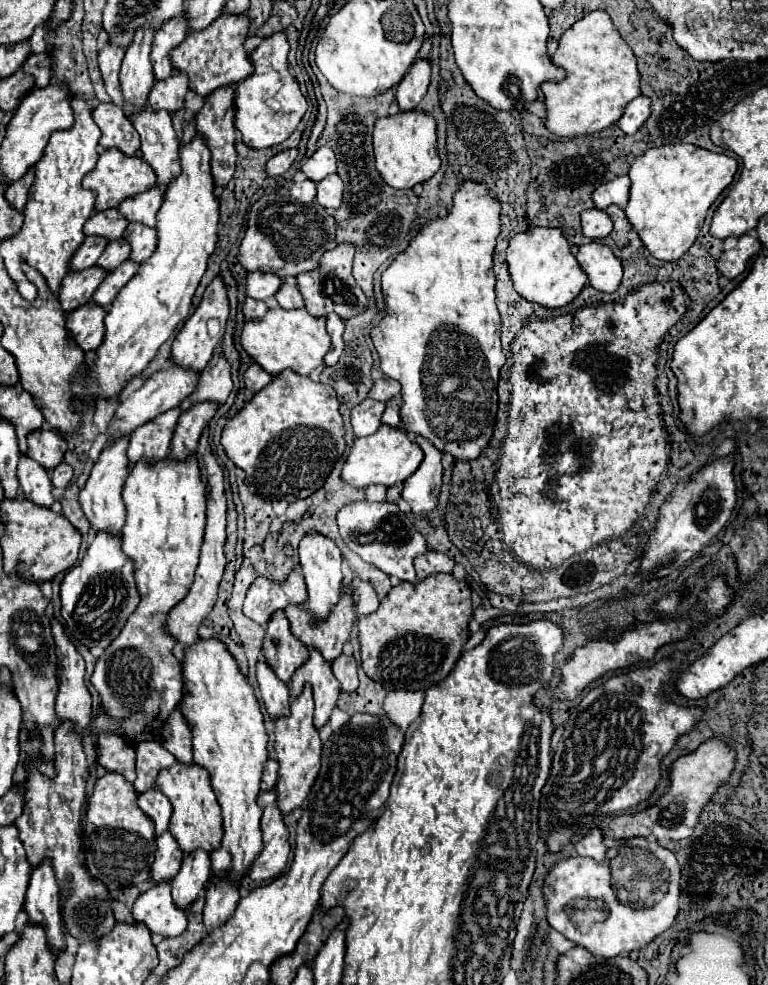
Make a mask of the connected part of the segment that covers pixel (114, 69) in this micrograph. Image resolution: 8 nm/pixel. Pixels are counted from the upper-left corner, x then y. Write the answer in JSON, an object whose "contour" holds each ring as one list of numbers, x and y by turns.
{"contour":[[105,42,105,46,99,52,99,68,103,74,103,82,107,88,107,94,111,96,113,104,123,108,123,92,121,92,121,82,119,82,119,70,121,70,121,60,123,60,125,50,121,46,113,46,111,42]]}

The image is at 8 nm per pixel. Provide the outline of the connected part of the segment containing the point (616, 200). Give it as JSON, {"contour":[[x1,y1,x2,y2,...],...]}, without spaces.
{"contour":[[619,176,619,178,599,186,593,192,593,202,599,210,605,210,611,204,625,208,629,202,629,190,631,190,631,180,627,176]]}

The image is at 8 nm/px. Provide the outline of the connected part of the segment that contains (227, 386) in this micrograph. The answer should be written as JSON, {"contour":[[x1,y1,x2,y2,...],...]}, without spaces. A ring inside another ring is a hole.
{"contour":[[217,352,209,360,207,368,201,372,201,380,199,380,199,386,195,388,195,392,181,402,181,410,187,410,187,408,191,408,191,404,203,402,203,400,223,404,231,390,233,390,231,364,223,356,223,352]]}

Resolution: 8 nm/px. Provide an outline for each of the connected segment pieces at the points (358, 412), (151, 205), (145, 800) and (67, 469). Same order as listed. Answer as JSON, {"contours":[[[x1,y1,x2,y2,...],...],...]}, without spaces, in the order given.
{"contours":[[[365,398,359,406,351,410,351,426,355,436,369,436,379,430,381,414,385,410,385,402,375,402]],[[153,186,147,192,141,192,123,200,119,204,119,212,123,212,123,216,127,216,131,222,155,226,157,224,155,216,161,202,163,202,163,190,159,186]],[[149,788,139,794,137,804,155,822,155,832,163,834,163,830,167,830,167,826,169,826,171,812,173,812,169,798,163,792,159,792,157,788]],[[65,462,55,466,53,472,51,472,51,482,53,482,55,488,67,488,71,478,73,478,73,468,69,464,65,464]]]}

